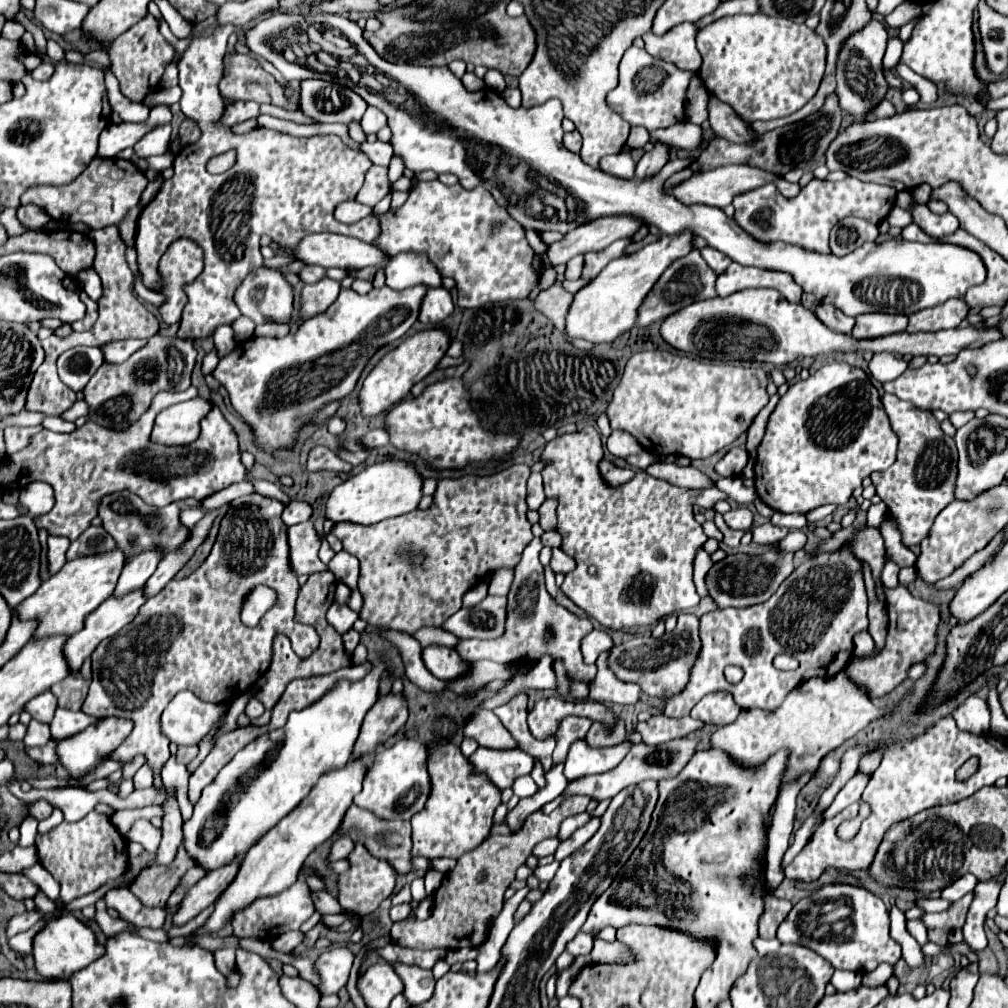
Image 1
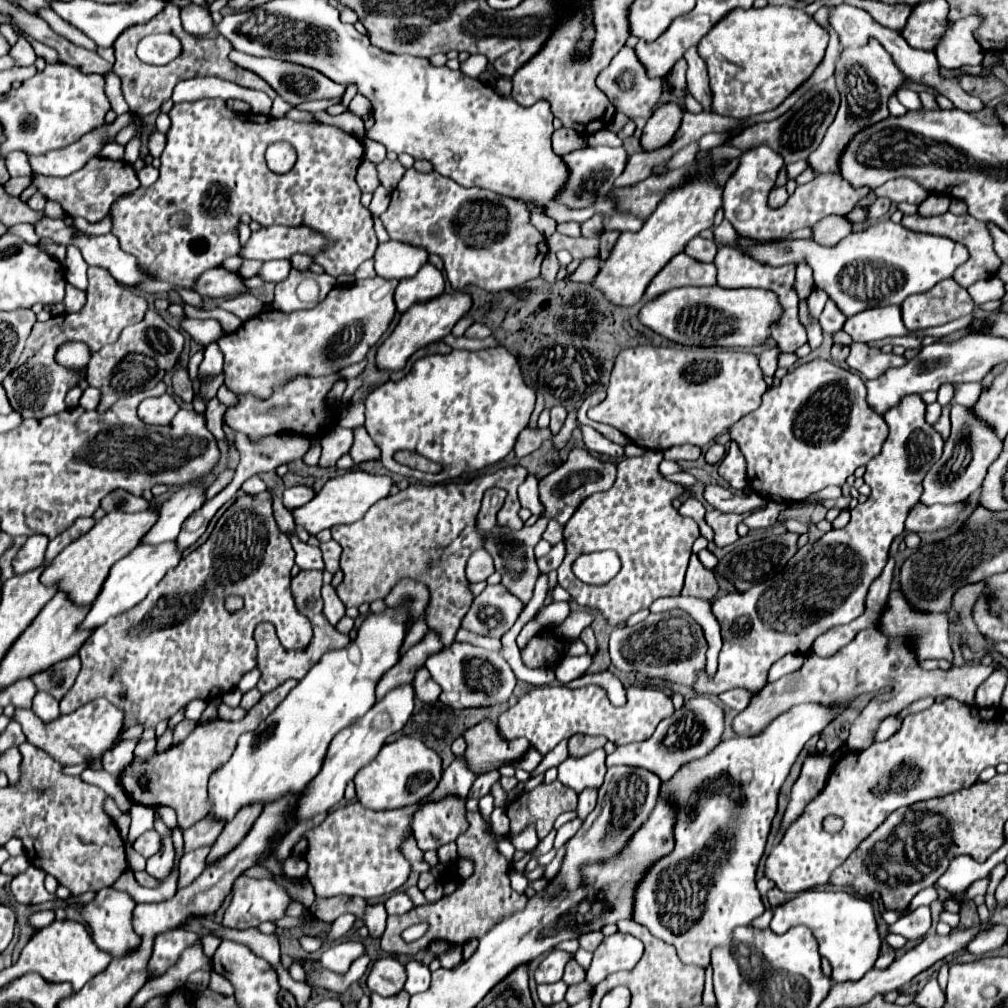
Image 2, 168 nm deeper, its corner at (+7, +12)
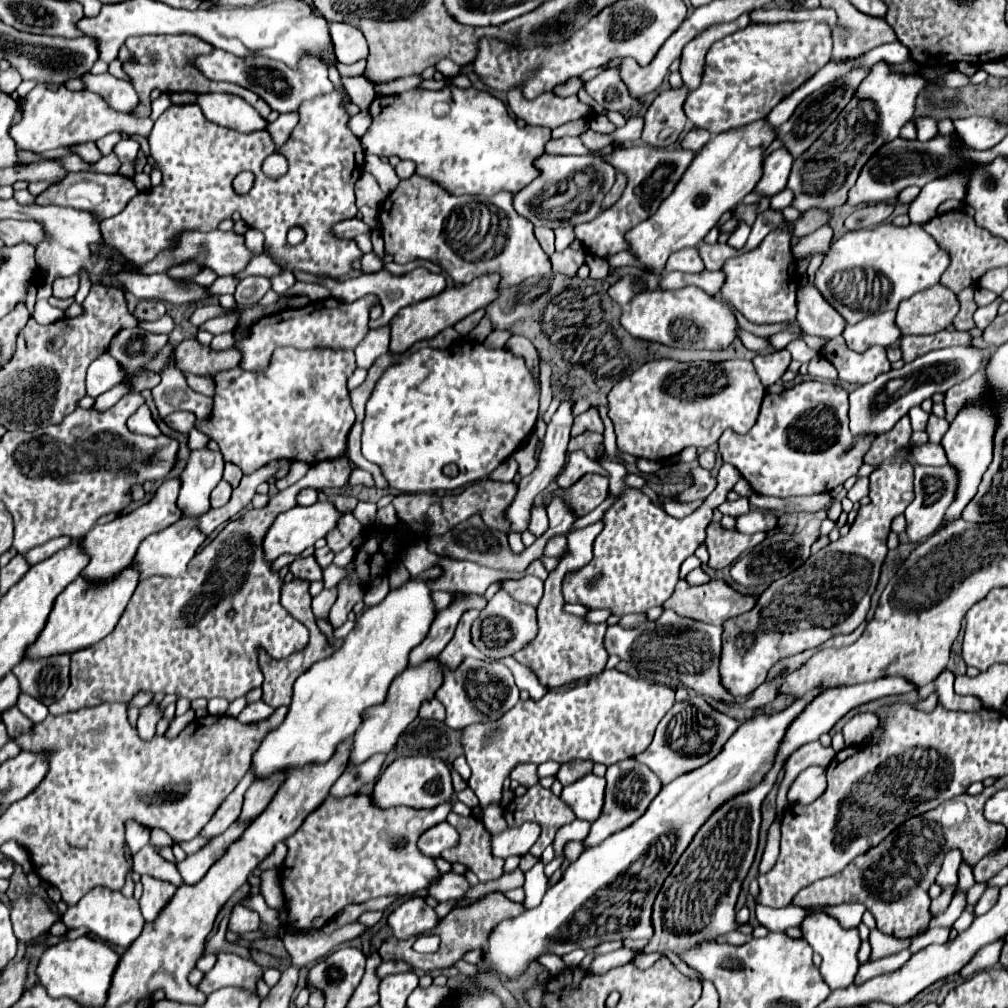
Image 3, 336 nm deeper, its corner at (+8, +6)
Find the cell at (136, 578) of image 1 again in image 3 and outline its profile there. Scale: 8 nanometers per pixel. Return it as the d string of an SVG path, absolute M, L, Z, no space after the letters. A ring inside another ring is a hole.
M208 448L192 450L186 468L180 476L182 488L178 496L178 506L182 508L182 518L202 516L210 510L210 492L222 480L224 462L218 452Z

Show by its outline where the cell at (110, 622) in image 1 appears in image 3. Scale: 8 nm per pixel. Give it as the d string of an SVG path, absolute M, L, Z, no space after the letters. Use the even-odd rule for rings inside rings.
M184 518L178 520L174 524L170 524L168 528L164 528L162 532L154 532L152 536L148 536L134 558L136 568L140 570L140 578L150 578L150 576L178 576L180 572L186 570L188 562L192 560L192 556L196 554L196 550L200 548L200 544L206 540L206 534L202 534L198 530L198 518Z

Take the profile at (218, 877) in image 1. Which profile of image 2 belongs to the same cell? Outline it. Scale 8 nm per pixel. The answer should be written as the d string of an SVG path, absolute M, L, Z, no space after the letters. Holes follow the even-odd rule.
M261 802L241 808L239 814L231 822L225 824L223 832L219 834L219 838L211 846L211 852L207 856L207 864L217 862L223 854L229 854L247 836L247 832L251 830L251 826L255 824L255 820L259 818L261 812L263 812L263 804Z

